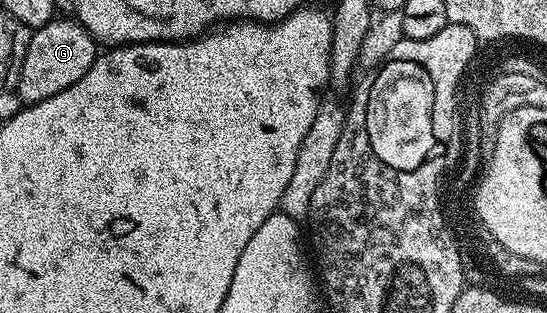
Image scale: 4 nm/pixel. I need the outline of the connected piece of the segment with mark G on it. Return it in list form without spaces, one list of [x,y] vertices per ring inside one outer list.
[[[55,16],[47,24],[32,31],[27,44],[27,56],[23,56],[23,72],[19,72],[19,84],[16,95],[22,103],[32,104],[42,102],[59,92],[63,88],[71,88],[91,68],[99,53],[99,44],[77,23],[72,16]]]

